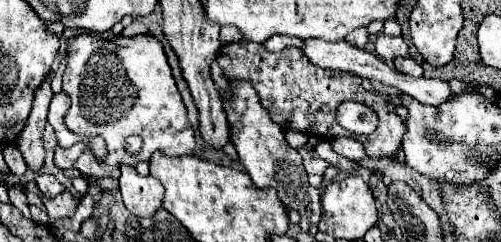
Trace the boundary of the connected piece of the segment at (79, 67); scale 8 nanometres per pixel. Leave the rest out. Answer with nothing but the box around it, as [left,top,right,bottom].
[54,33,196,179]

